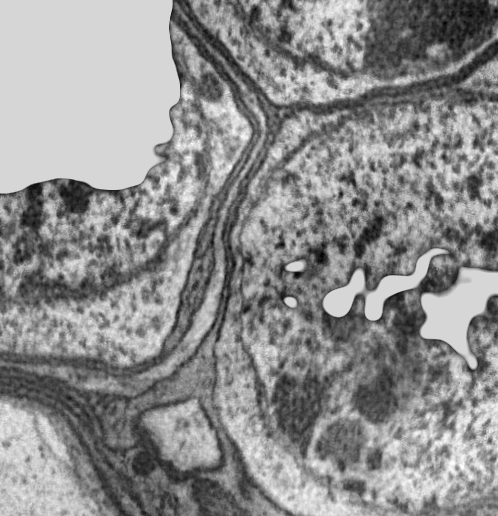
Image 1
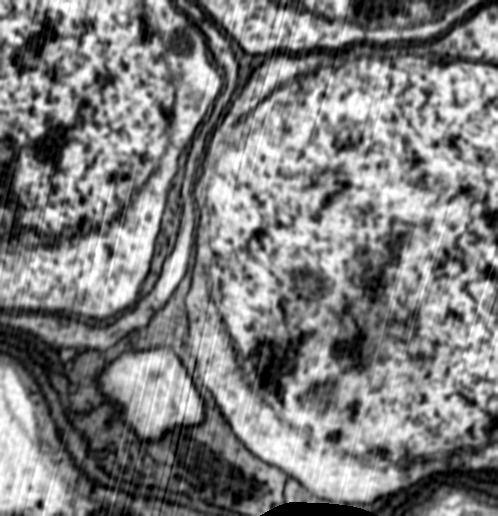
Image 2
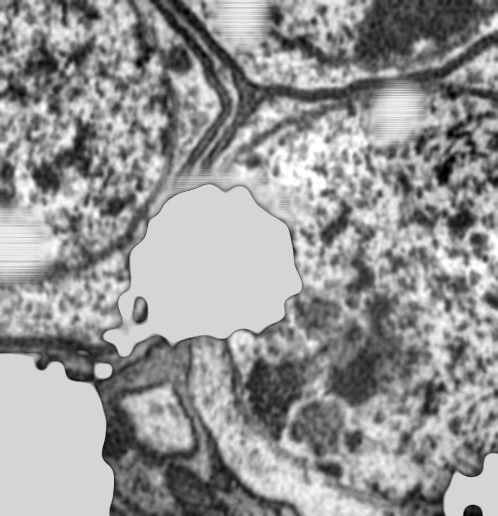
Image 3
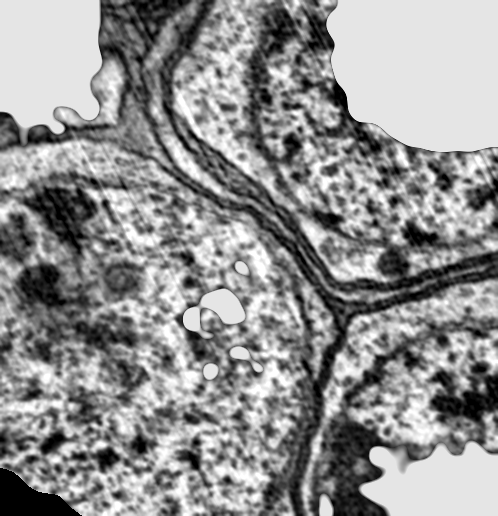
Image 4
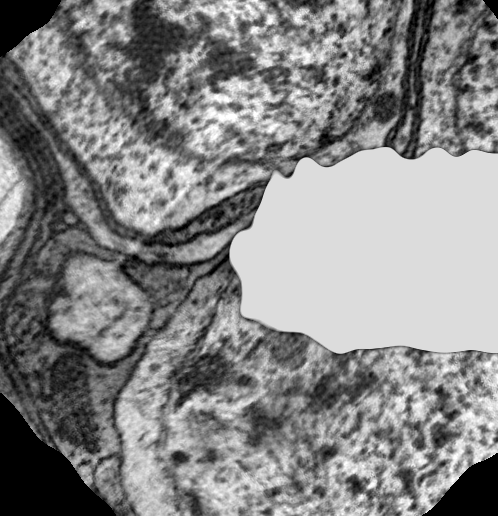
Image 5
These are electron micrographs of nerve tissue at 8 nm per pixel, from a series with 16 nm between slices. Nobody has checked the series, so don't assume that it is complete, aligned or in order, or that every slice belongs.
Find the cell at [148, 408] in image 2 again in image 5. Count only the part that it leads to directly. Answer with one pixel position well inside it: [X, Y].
[104, 306]

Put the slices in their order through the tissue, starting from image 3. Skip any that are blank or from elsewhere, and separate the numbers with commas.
3, 1, 4, 2, 5

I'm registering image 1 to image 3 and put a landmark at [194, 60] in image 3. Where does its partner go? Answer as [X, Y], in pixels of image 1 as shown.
[223, 86]

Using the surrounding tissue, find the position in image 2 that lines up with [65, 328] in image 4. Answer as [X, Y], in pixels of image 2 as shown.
[380, 312]

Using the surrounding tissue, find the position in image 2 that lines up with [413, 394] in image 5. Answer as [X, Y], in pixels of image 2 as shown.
[445, 212]

